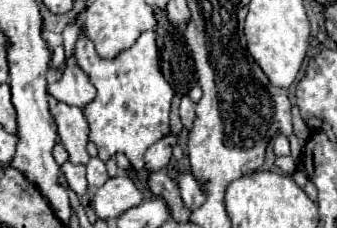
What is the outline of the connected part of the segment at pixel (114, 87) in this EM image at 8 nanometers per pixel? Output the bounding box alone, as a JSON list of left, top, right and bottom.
[76,31,172,179]

